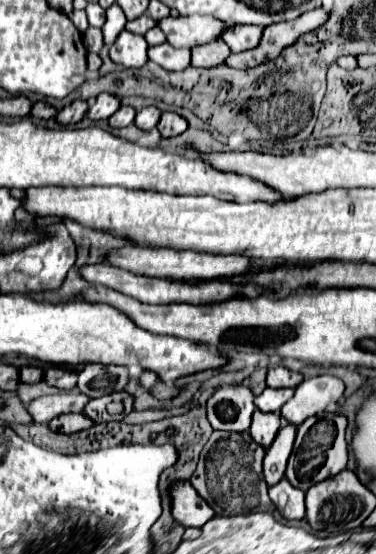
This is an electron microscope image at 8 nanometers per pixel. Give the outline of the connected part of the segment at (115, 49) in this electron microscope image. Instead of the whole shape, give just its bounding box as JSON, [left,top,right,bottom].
[110,31,148,67]

